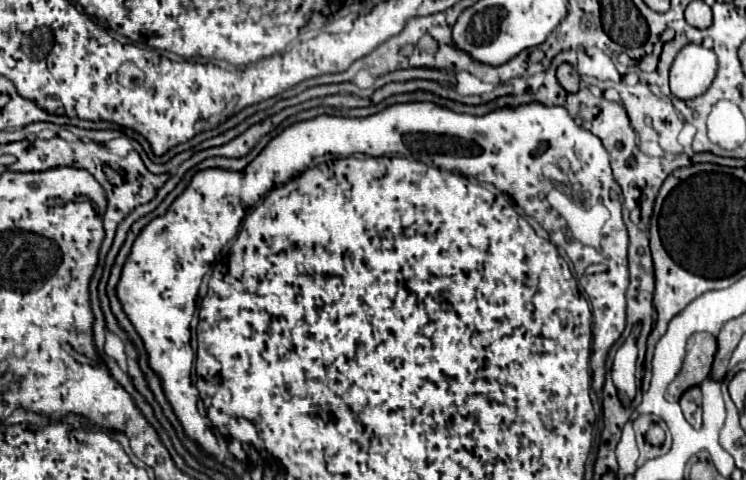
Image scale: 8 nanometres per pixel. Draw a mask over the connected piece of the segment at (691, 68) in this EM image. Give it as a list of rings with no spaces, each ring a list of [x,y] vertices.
[[[700,44],[684,46],[670,68],[670,90],[680,100],[704,94],[716,78],[718,60],[714,50]]]

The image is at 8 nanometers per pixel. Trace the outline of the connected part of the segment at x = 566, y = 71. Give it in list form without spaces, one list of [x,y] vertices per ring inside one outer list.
[[[562,64],[558,68],[558,82],[566,92],[578,92],[580,86],[580,74],[572,64]]]

